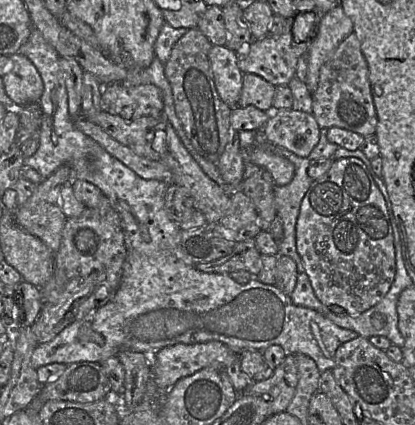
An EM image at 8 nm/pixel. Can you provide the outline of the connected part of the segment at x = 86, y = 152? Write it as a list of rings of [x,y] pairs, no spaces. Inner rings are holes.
[[[33,24],[28,40],[18,52],[35,65],[44,86],[38,102],[42,110],[42,121],[37,135],[39,146],[32,156],[24,158],[24,165],[33,168],[43,179],[49,177],[58,167],[68,165],[72,169],[72,179],[85,180],[97,186],[108,197],[121,217],[121,228],[127,247],[123,275],[113,299],[88,313],[81,320],[65,327],[53,340],[39,344],[31,357],[33,368],[36,370],[52,363],[66,365],[86,361],[101,363],[112,356],[117,356],[123,350],[155,356],[162,348],[178,343],[220,341],[236,353],[247,350],[263,352],[271,345],[280,345],[286,355],[304,354],[312,358],[320,372],[332,370],[337,348],[356,338],[358,334],[337,326],[313,309],[294,304],[291,297],[275,285],[264,284],[255,277],[242,285],[234,281],[229,274],[202,272],[195,265],[185,262],[180,257],[179,247],[182,229],[179,224],[170,219],[165,210],[168,184],[140,177],[109,154],[97,141],[75,128],[68,110],[65,73],[60,56]]]

